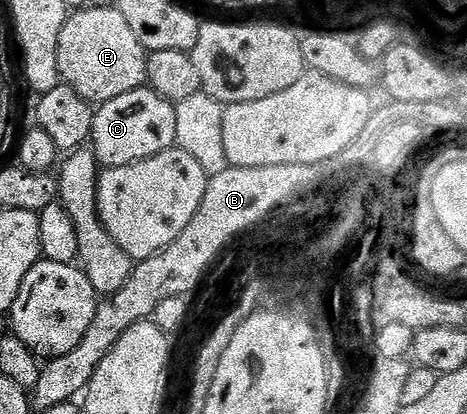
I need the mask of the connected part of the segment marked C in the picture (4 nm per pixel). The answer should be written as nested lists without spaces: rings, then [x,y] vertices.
[[[145,87],[126,91],[126,95],[118,95],[95,110],[90,148],[104,169],[126,167],[173,148],[177,131],[175,104]]]

